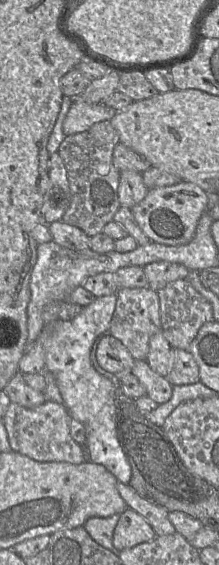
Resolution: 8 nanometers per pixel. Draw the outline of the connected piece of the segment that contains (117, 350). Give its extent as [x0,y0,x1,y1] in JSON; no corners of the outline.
[96,335,135,380]

